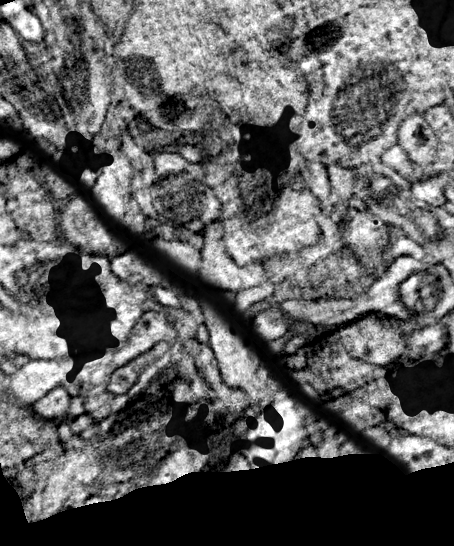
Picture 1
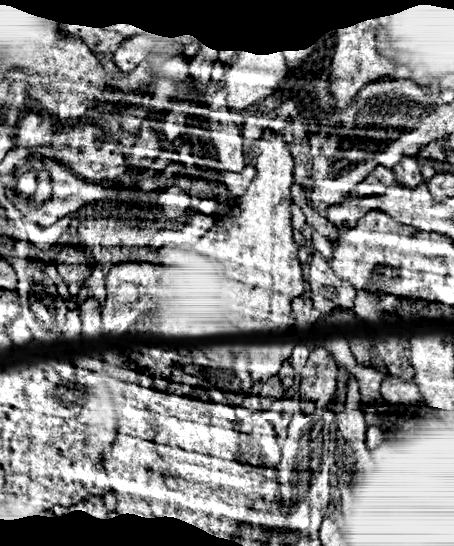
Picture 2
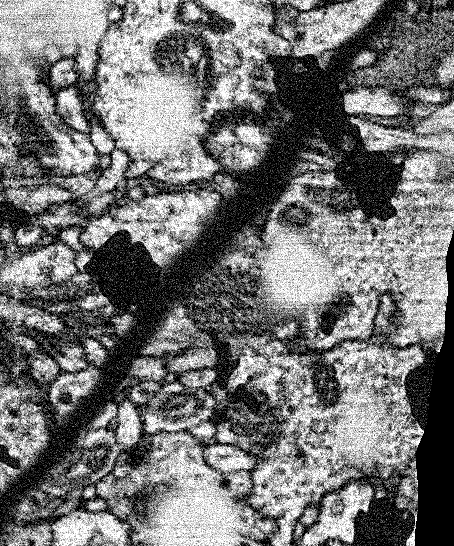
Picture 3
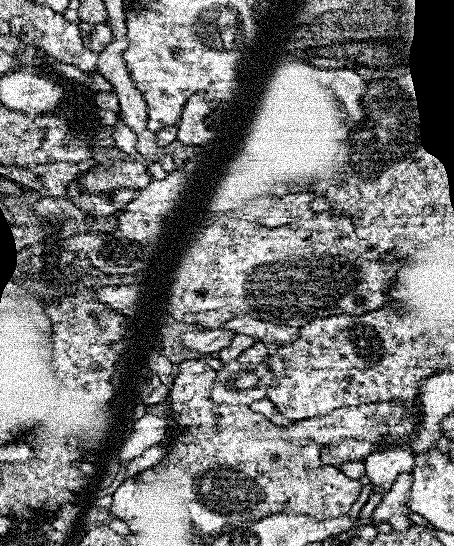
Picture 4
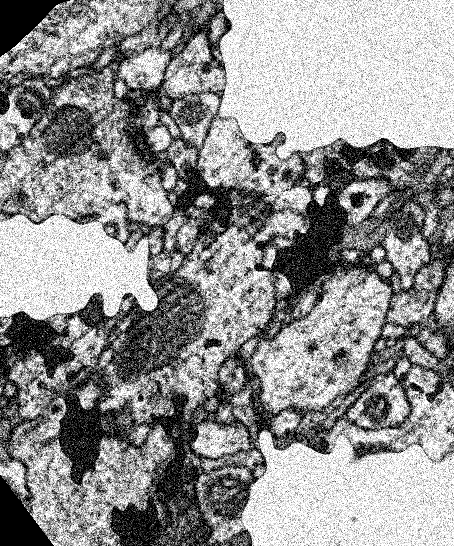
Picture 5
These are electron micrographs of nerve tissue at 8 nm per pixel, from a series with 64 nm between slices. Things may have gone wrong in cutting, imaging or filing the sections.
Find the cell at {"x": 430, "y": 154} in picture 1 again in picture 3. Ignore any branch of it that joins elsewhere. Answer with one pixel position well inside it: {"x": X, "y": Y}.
{"x": 225, "y": 459}

